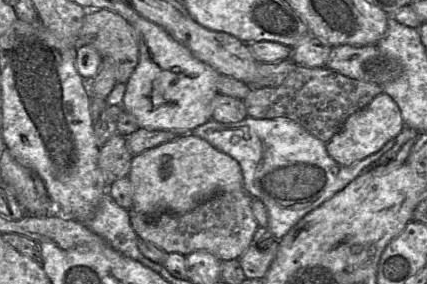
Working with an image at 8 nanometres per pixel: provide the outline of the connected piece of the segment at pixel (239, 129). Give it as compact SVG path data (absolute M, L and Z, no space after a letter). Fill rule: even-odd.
M247 116L235 123L210 119L190 133L208 141L240 164L243 189L266 206L267 227L277 240L281 240L307 213L344 189L395 144L395 139L392 139L376 153L352 166L343 166L327 153L326 143L287 117L266 119ZM232 136L239 137L237 144L231 143Z

